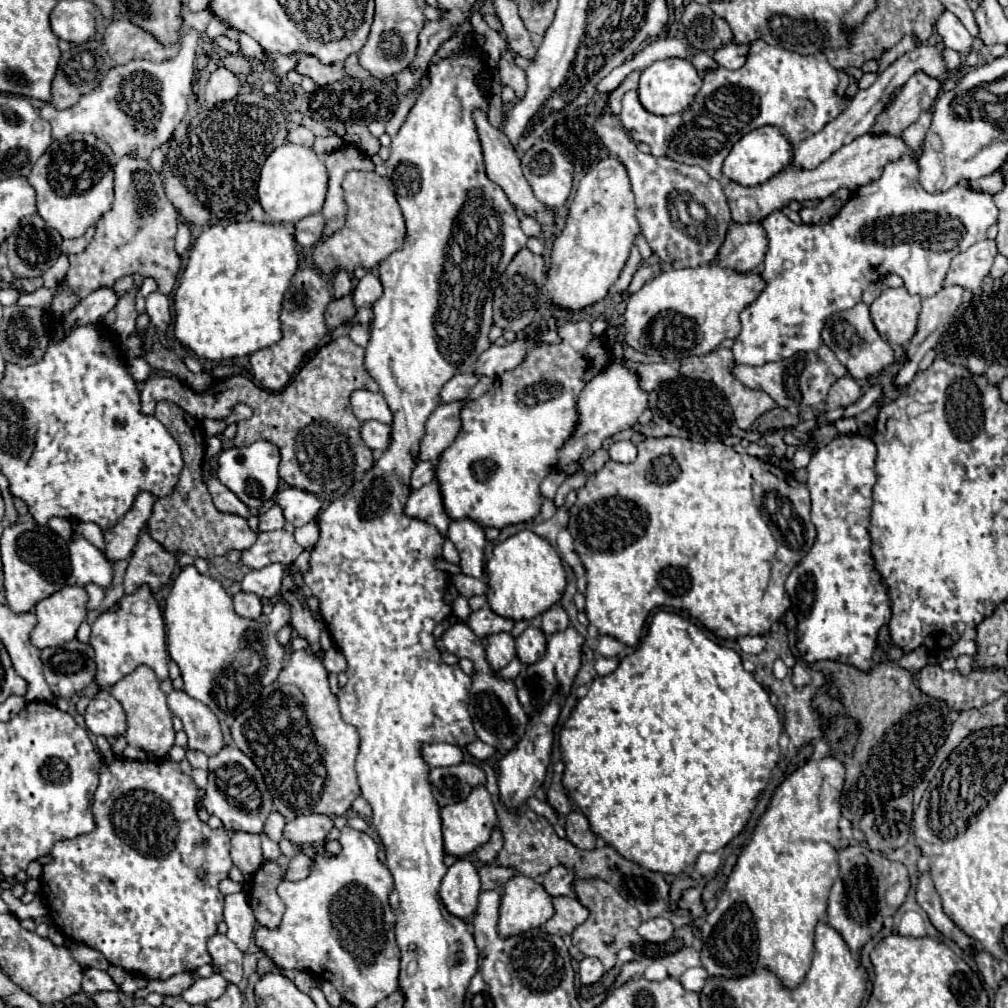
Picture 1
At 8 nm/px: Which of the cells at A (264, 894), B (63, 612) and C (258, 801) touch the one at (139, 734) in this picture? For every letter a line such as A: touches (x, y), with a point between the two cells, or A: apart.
A: apart
B: apart
C: apart

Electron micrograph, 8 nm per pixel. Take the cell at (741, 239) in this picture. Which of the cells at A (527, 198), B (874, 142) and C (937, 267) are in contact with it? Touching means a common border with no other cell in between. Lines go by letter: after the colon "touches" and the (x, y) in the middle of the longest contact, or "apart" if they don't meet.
A: apart
B: touches (746, 223)
C: touches (767, 243)

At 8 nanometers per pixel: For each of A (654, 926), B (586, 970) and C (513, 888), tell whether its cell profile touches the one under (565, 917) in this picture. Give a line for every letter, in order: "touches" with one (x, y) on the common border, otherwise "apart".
A: apart
B: apart
C: touches (553, 914)

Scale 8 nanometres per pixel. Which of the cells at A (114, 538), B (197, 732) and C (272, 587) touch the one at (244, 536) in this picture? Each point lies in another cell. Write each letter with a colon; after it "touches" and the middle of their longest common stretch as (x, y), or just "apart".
A: touches (150, 513)
B: apart
C: apart

